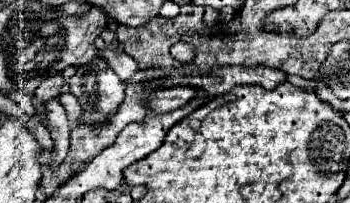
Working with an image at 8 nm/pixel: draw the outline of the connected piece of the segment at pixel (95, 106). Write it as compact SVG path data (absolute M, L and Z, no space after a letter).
M97 58L91 64L85 64L77 70L77 74L71 78L69 92L77 96L83 108L83 116L79 124L107 124L125 98L125 84L117 78L117 74L109 68L109 64L105 66L105 62Z

